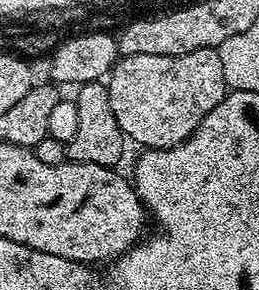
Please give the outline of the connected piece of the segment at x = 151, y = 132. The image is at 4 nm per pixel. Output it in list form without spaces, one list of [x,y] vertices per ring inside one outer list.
[[[213,47],[205,49],[193,49],[193,53],[181,53],[180,55],[154,55],[153,53],[145,53],[144,55],[124,55],[116,62],[115,66],[109,72],[109,78],[106,80],[107,92],[109,93],[109,105],[113,105],[113,117],[117,117],[117,125],[121,125],[124,136],[128,140],[131,139],[135,143],[140,143],[143,149],[165,149],[166,147],[176,147],[181,145],[190,137],[192,132],[197,129],[197,125],[201,125],[201,121],[213,109],[217,109],[217,105],[221,105],[223,98],[227,96],[229,90],[225,81],[225,69],[221,69],[221,57],[218,50]]]

